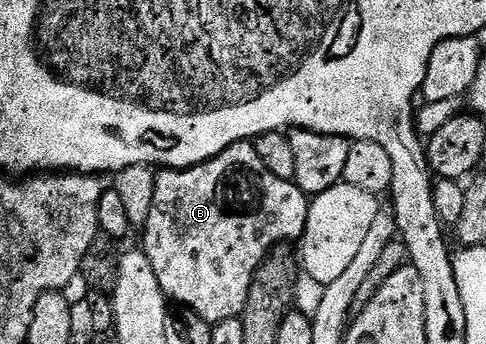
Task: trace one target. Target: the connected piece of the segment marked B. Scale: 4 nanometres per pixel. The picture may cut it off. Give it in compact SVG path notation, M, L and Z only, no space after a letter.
M251 141L235 142L230 148L226 148L217 156L209 158L206 162L199 162L197 166L187 168L164 168L156 175L154 184L154 204L150 204L150 216L143 227L144 243L142 249L144 255L150 260L150 268L154 268L154 276L158 276L158 284L162 288L165 298L181 307L198 312L202 320L210 323L218 323L222 320L239 318L244 313L244 305L250 292L250 284L258 272L258 268L263 264L265 258L281 244L292 244L292 241L303 239L304 229L308 223L308 208L310 205L309 195L303 194L296 186L295 181L287 182L278 180L262 160L258 160L258 152Z

